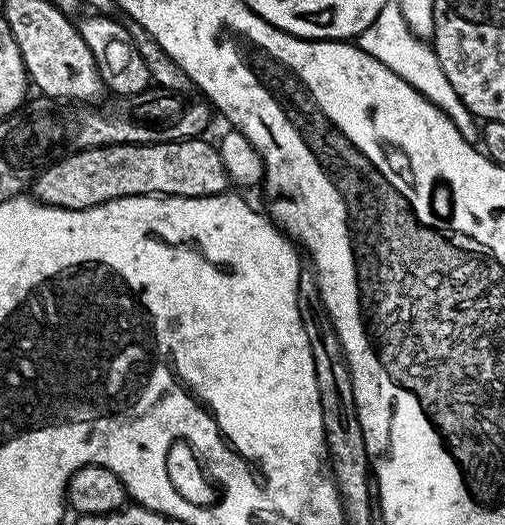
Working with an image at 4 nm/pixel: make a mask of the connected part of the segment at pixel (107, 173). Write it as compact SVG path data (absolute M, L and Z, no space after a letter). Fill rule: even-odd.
M192 137L186 141L164 141L158 145L103 145L100 149L84 149L78 153L70 153L56 161L53 164L42 169L36 174L35 180L31 186L31 193L36 200L43 205L54 205L60 209L90 209L96 205L102 205L108 201L114 201L120 197L210 197L226 192L230 188L231 182L227 171L223 167L221 159L221 150L216 144L205 141L201 137Z

